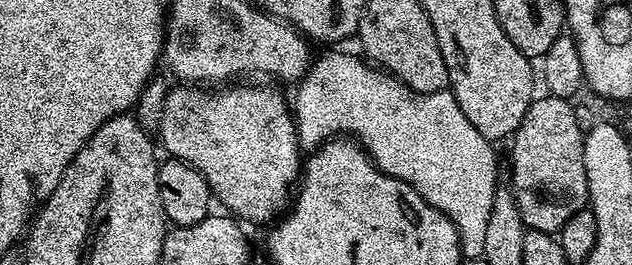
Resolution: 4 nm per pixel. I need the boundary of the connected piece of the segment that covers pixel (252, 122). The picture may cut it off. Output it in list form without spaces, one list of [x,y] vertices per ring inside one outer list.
[[[202,85],[171,86],[164,101],[160,126],[162,143],[166,146],[167,156],[192,165],[192,169],[196,169],[200,177],[208,181],[211,196],[217,202],[219,199],[231,216],[247,224],[269,224],[287,210],[300,179],[298,130],[287,96],[285,99],[274,87],[238,86],[242,85],[226,85],[221,89],[207,89]]]

